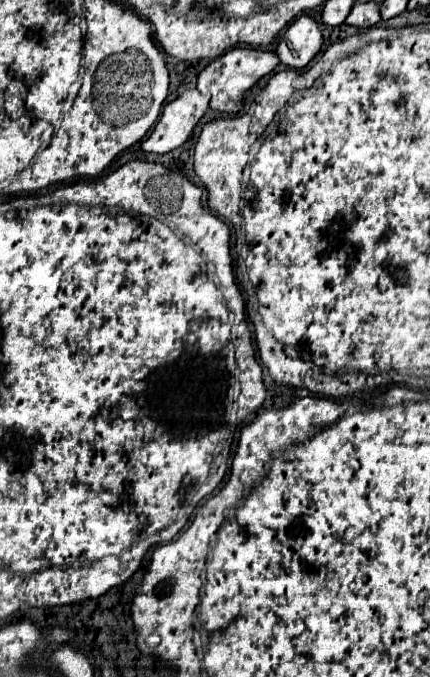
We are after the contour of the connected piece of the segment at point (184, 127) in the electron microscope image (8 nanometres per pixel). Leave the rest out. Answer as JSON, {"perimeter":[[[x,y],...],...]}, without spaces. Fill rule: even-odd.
{"perimeter":[[[188,90],[178,96],[174,102],[168,102],[162,110],[160,120],[142,142],[142,152],[166,154],[178,146],[182,146],[192,134],[198,120],[208,110],[208,96],[198,90]]]}

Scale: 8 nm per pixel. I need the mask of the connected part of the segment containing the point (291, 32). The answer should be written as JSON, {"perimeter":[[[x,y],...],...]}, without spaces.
{"perimeter":[[[300,16],[288,26],[274,52],[280,64],[302,70],[320,52],[320,48],[322,48],[322,32],[318,22],[310,16]]]}

